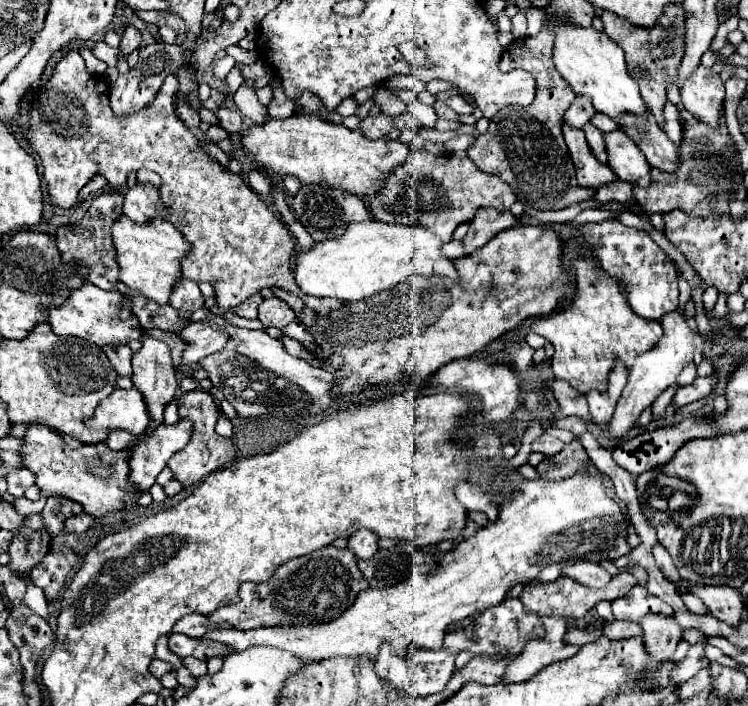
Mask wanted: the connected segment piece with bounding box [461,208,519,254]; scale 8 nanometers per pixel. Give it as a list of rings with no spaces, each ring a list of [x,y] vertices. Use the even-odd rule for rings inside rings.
[[[493,208],[479,210],[479,214],[475,214],[473,222],[469,224],[465,238],[461,240],[465,254],[471,254],[473,250],[485,246],[493,236],[507,228],[513,228],[515,224],[519,224],[519,218],[515,218],[509,210],[507,212],[497,212]]]

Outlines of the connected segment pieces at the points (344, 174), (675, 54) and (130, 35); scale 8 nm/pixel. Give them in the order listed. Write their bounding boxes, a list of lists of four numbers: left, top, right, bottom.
[[243,114,411,196],[601,4,685,126],[121,26,141,56]]

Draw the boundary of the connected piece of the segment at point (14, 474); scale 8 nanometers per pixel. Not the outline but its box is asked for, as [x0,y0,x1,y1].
[7,468,35,496]

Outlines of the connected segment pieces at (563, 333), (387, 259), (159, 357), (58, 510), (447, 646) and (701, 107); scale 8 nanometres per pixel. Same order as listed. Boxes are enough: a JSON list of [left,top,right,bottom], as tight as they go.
[[531,258,663,394],[295,220,457,302],[125,338,177,454],[41,498,83,536],[405,598,545,664],[679,64,725,128]]

